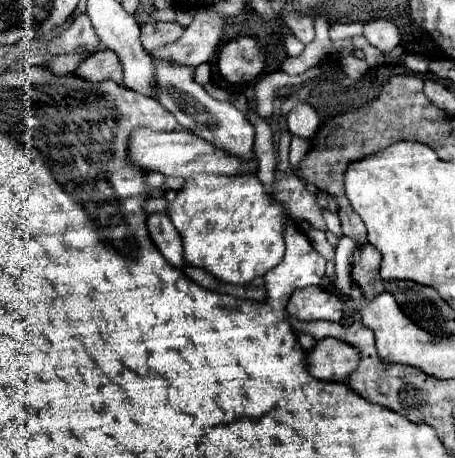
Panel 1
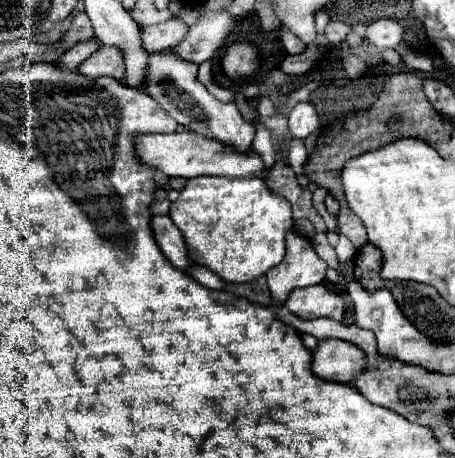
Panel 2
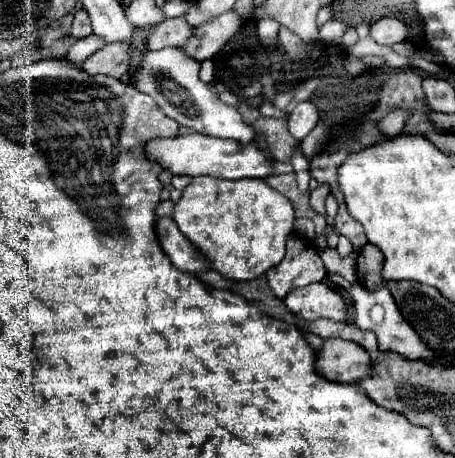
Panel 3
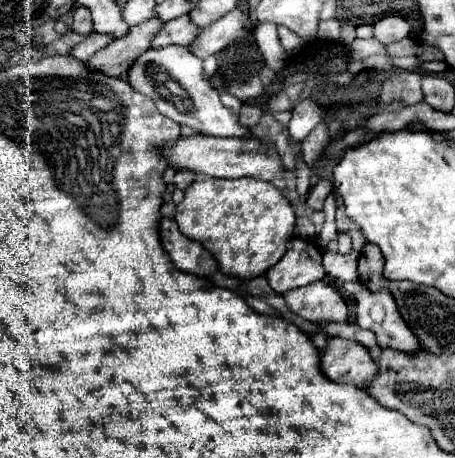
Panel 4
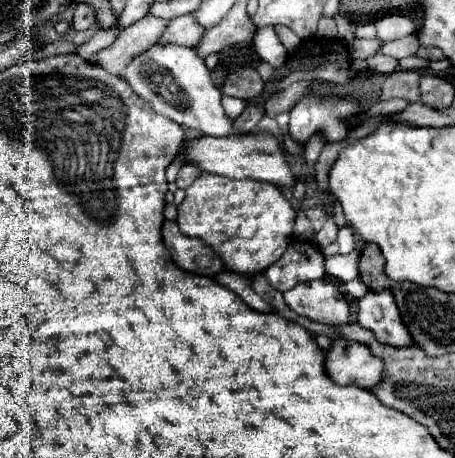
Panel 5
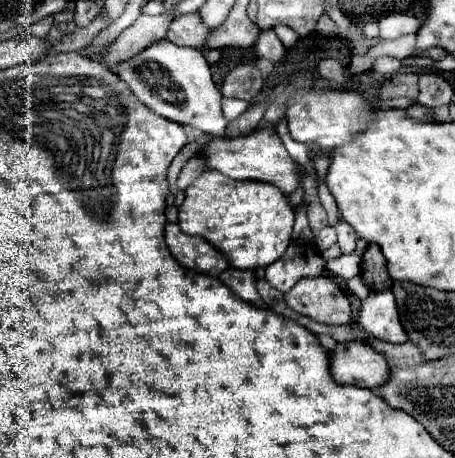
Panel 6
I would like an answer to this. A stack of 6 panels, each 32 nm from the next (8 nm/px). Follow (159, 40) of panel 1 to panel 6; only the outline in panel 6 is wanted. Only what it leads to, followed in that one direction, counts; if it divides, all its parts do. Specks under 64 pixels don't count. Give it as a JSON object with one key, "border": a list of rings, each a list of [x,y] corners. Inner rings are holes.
{"border":[[[194,12],[194,14],[178,16],[172,22],[166,38],[178,46],[190,46],[190,48],[202,50],[206,46],[206,40],[210,38],[210,34],[212,34],[212,28],[208,28],[202,22],[202,18]]]}

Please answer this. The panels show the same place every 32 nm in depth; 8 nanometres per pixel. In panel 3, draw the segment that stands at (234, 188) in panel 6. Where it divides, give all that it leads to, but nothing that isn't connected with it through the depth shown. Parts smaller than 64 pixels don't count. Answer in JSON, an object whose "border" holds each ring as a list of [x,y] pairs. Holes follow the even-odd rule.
{"border":[[[200,176],[184,188],[180,202],[174,206],[172,218],[178,224],[180,232],[208,256],[214,270],[238,282],[254,280],[262,276],[268,268],[276,266],[276,262],[284,258],[286,240],[292,234],[292,226],[296,220],[294,208],[288,202],[288,198],[282,196],[278,190],[274,190],[264,180],[260,178],[224,180],[224,178],[210,178],[210,176]]]}

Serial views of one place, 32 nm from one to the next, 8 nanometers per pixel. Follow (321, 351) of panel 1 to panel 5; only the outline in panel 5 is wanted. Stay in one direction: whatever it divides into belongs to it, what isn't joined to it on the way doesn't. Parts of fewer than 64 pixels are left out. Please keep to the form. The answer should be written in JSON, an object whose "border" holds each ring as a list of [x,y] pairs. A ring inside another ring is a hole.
{"border":[[[334,340],[332,350],[326,352],[326,372],[336,384],[354,384],[370,390],[382,380],[384,360],[360,342]]]}

